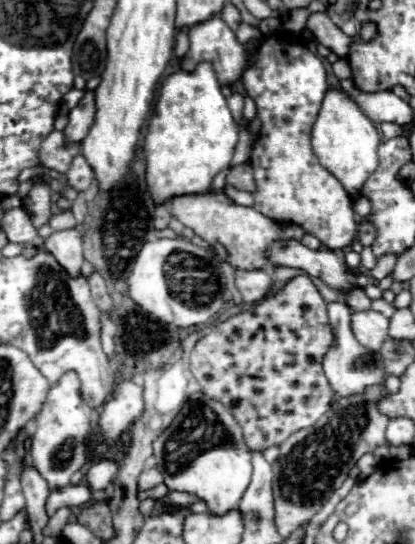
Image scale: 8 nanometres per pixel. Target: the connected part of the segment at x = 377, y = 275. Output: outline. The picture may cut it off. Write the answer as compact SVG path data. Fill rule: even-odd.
M383 256L373 270L363 270L363 268L353 268L353 270L351 270L351 268L349 268L349 272L353 272L353 274L365 272L365 276L371 276L371 278L375 278L375 280L381 280L383 276L387 276L387 274L393 270L395 262L397 262L395 256Z

